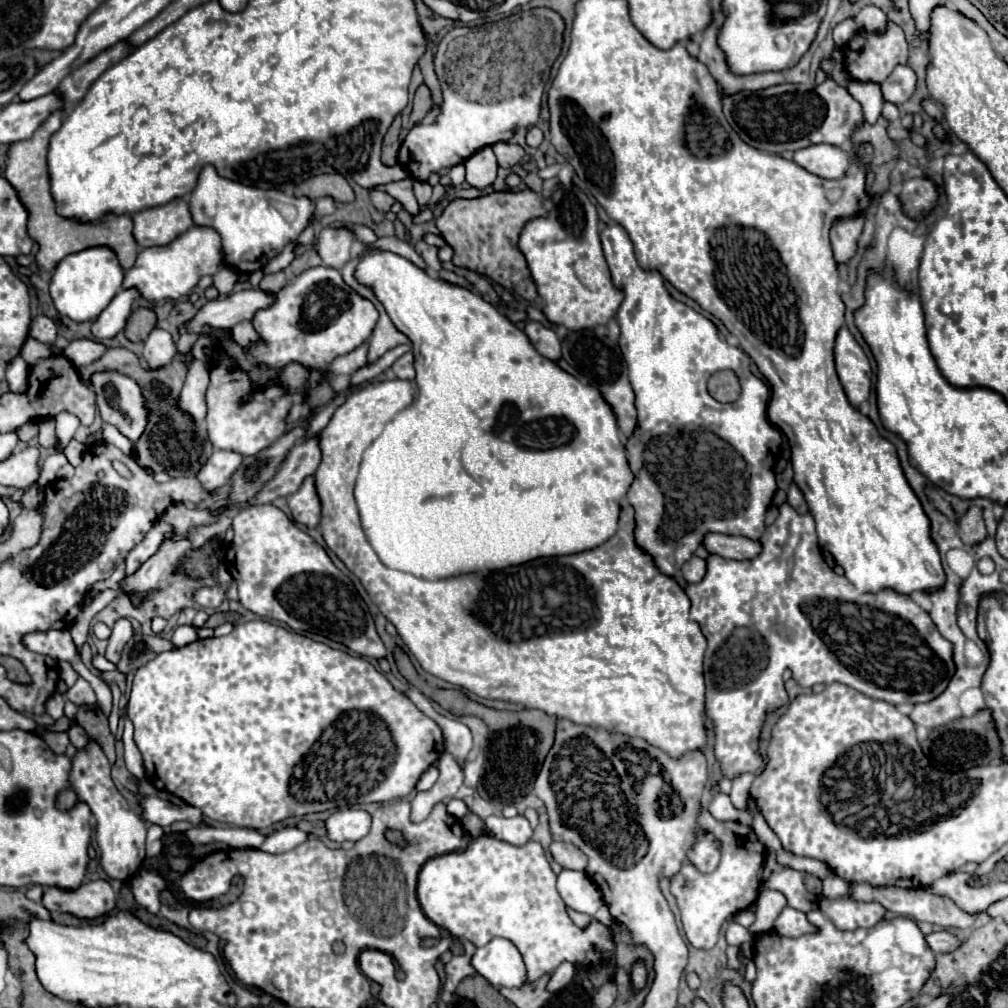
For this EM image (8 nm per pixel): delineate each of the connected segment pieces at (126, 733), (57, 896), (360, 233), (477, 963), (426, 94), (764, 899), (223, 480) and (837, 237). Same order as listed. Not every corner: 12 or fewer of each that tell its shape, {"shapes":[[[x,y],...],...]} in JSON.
{"shapes":[[[132,722],[124,724],[122,743],[128,772],[144,780],[142,756],[132,740]],[[106,880],[78,890],[44,888],[50,912],[94,920],[114,910]],[[348,226],[356,230],[360,244],[374,244],[378,238],[364,226]],[[494,938],[478,948],[472,968],[494,988],[526,982],[516,946]],[[420,86],[410,114],[410,126],[416,126],[432,108],[432,92]],[[764,890],[758,896],[752,934],[768,932],[788,906],[778,890]],[[214,450],[196,474],[212,492],[230,482],[242,456]],[[862,216],[834,222],[832,240],[838,264],[856,254]]]}

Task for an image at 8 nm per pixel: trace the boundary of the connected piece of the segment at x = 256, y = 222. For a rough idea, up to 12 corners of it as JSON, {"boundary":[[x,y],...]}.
{"boundary":[[204,166],[194,224],[242,276],[294,242],[314,202]]}

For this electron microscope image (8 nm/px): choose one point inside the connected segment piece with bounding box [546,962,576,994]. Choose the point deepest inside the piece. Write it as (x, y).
(563, 975)

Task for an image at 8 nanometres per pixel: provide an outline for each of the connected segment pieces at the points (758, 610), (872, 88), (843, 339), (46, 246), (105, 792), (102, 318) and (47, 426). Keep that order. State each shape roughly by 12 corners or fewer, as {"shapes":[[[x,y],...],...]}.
{"shapes":[[[784,502],[754,560],[686,586],[728,778],[766,712],[842,682],[936,698],[952,644],[890,588],[856,592]],[[872,82],[848,84],[862,104],[866,122],[876,124],[884,104],[880,86]],[[842,326],[836,336],[836,372],[850,404],[870,394],[872,366]],[[64,112],[10,146],[4,178],[30,214],[38,266],[104,244],[124,270],[140,252],[128,214],[80,222],[56,212],[48,140]],[[96,742],[78,750],[68,810],[84,800],[94,814],[100,866],[130,880],[146,858],[146,822],[110,778]],[[136,292],[112,298],[92,326],[98,340],[120,332],[130,316]],[[54,420],[40,422],[38,442],[44,448],[60,444]]]}

